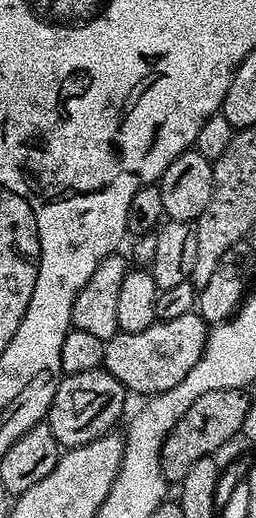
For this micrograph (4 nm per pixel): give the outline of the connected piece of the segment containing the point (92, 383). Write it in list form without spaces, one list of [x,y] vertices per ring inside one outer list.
[[[105,368],[80,371],[80,375],[63,376],[56,387],[56,395],[50,404],[48,424],[52,435],[56,435],[59,446],[75,449],[92,439],[111,432],[122,417],[128,391]]]

